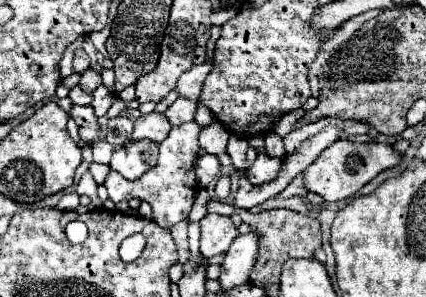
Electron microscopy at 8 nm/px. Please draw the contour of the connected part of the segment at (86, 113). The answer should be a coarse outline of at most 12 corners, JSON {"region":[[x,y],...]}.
{"region":[[74,106],[70,116],[80,138],[92,144],[100,138],[92,106]]}

